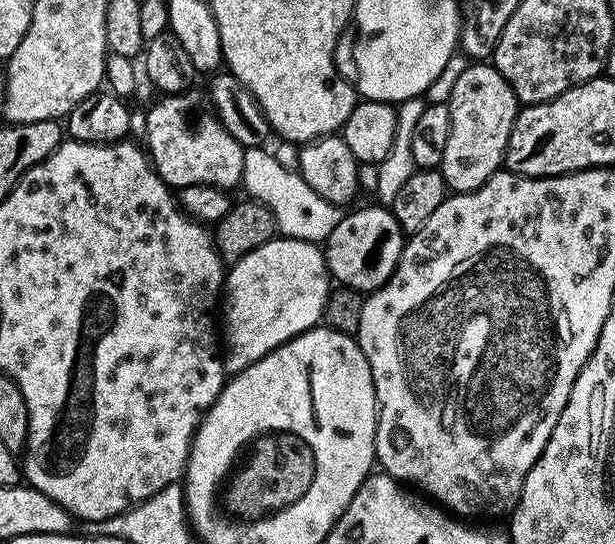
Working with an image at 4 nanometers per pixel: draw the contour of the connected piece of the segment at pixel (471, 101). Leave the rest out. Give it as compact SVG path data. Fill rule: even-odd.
M476 60L455 81L446 105L450 112L450 137L446 139L446 152L438 169L444 175L449 191L469 194L486 184L489 176L503 167L518 103L510 84L496 67L487 61Z

